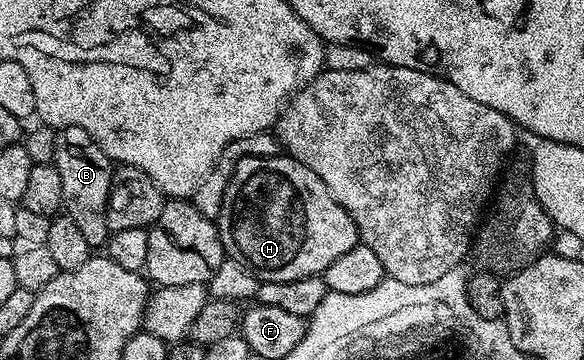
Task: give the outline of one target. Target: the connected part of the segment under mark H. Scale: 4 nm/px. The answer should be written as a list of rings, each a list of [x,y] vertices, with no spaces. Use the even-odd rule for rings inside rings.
[[[287,153],[248,155],[238,161],[218,226],[225,256],[250,269],[260,283],[323,276],[330,261],[360,243],[352,215],[334,201],[322,177]]]

